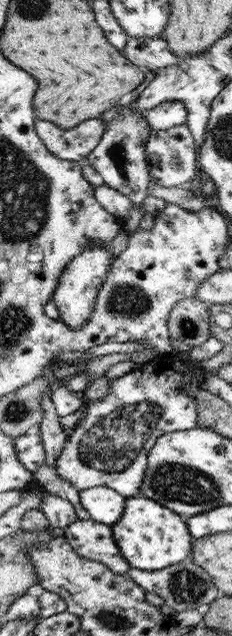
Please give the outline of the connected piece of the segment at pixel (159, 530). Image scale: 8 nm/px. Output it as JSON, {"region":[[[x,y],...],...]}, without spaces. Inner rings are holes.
{"region":[[[144,496],[127,497],[126,510],[118,523],[111,525],[114,541],[131,568],[144,571],[162,570],[182,563],[192,554],[191,529],[185,518],[167,505]]]}

